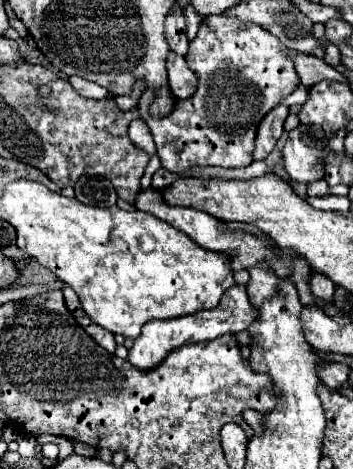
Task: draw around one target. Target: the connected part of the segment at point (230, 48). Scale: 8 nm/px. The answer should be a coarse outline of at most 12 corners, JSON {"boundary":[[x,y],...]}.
{"boundary":[[209,16],[197,90],[153,118],[161,164],[239,168],[251,126],[301,84],[257,24]]}

